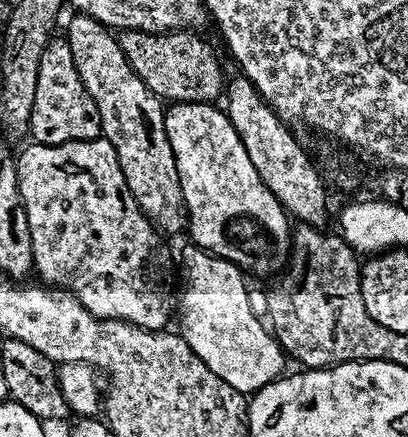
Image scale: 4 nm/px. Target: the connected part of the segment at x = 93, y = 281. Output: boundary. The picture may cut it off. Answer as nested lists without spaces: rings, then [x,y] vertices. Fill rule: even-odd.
[[[103,138],[29,145],[18,156],[16,169],[26,218],[30,218],[35,275],[45,285],[72,293],[90,314],[104,320],[125,320],[151,332],[167,329],[168,319],[174,316],[172,256],[164,245],[165,237],[144,217],[134,194],[130,194],[114,146]]]

